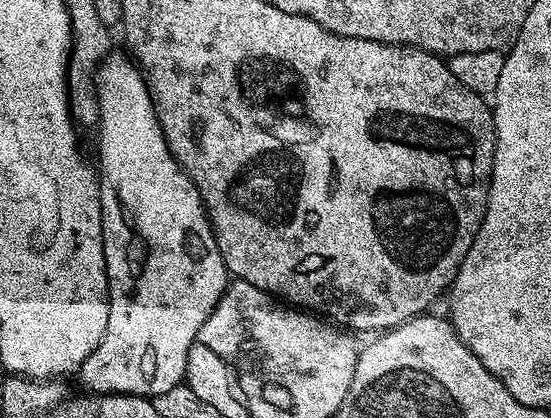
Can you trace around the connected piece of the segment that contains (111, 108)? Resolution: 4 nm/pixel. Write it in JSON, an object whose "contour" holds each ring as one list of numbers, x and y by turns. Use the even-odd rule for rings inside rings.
{"contour":[[126,51,108,52,95,73,99,99,99,201,103,215,103,249,107,267,109,322,103,340,77,369,88,393,116,392,126,396,160,396,184,383,187,355,197,330,227,291,229,273,217,250,215,232,197,186,173,158,159,125,147,81]]}

